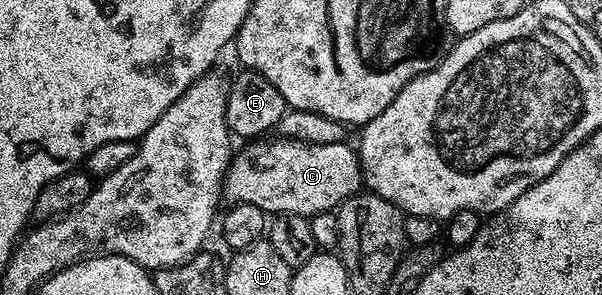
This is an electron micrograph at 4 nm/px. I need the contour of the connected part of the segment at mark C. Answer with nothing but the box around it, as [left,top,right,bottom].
[223,139,364,219]

